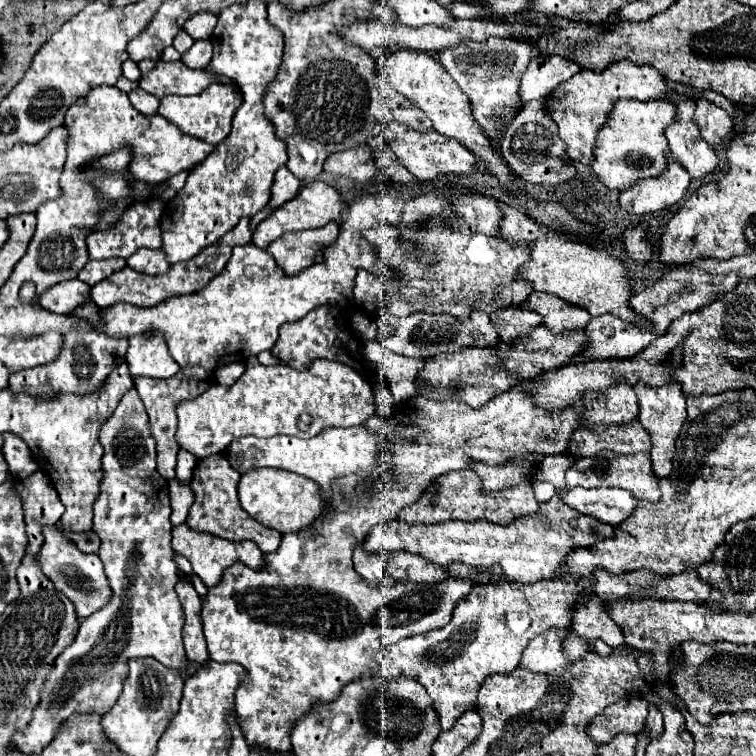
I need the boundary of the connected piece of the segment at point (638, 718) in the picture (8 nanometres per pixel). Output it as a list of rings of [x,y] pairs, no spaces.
[[[634,698],[630,702],[612,704],[604,714],[600,714],[600,716],[596,716],[596,720],[592,720],[588,734],[600,744],[610,742],[620,732],[638,734],[644,728],[646,714],[648,714],[646,698]]]

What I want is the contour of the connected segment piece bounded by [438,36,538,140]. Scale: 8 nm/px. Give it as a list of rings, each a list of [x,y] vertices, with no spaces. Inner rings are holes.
[[[492,36],[488,40],[460,40],[456,48],[442,48],[438,52],[440,64],[454,78],[454,82],[468,94],[472,102],[472,112],[476,122],[482,126],[490,140],[498,140],[504,128],[514,120],[520,106],[520,78],[526,72],[532,58],[536,58],[536,48],[524,42],[500,40]]]

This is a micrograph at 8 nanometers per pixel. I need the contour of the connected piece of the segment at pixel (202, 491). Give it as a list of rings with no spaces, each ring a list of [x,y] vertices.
[[[224,454],[220,456],[208,456],[204,460],[198,460],[194,472],[192,472],[192,490],[194,490],[194,504],[188,512],[188,526],[200,532],[212,532],[216,536],[228,538],[228,540],[252,540],[258,544],[262,552],[274,552],[280,544],[280,532],[272,528],[264,528],[262,524],[256,524],[252,516],[248,516],[238,502],[238,480],[240,474],[228,466],[228,460]]]

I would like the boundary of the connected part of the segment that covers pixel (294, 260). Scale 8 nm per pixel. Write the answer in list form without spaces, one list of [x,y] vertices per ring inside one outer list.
[[[326,224],[316,230],[296,232],[296,234],[284,234],[280,240],[272,242],[266,252],[270,252],[278,264],[278,268],[284,274],[294,274],[294,270],[304,270],[314,264],[316,252],[324,250],[324,246],[330,246],[340,228],[338,224]]]

